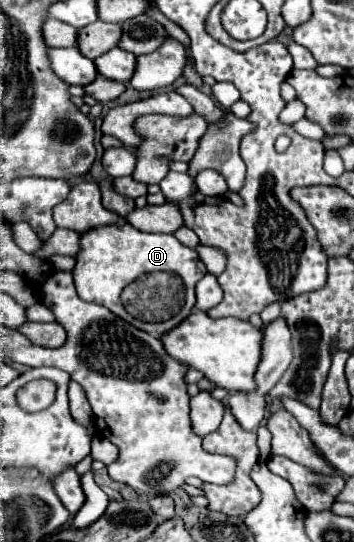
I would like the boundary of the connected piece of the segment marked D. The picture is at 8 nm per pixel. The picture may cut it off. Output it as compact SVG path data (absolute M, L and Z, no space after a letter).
M127 222L83 234L75 260L73 280L83 300L103 304L119 318L155 336L171 330L191 314L197 280L207 272L197 252L181 244L173 234L141 232Z

